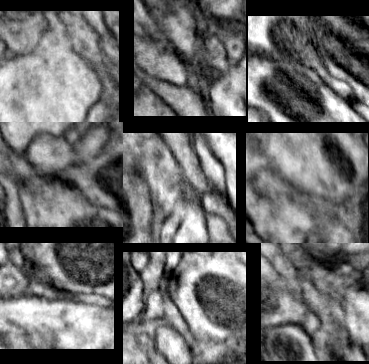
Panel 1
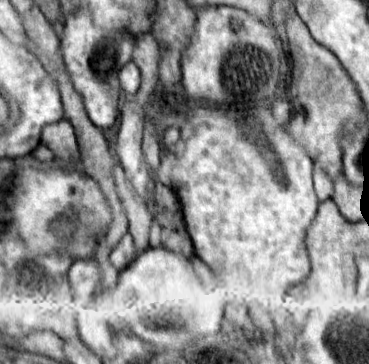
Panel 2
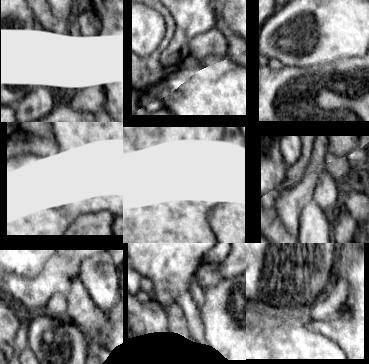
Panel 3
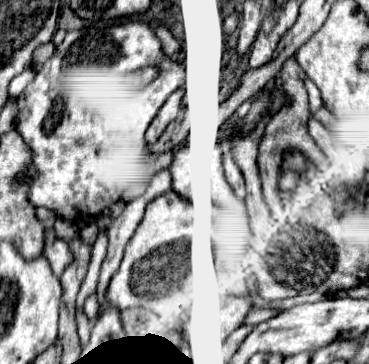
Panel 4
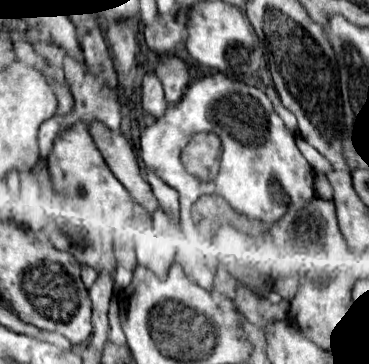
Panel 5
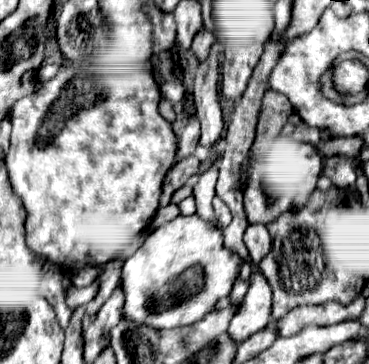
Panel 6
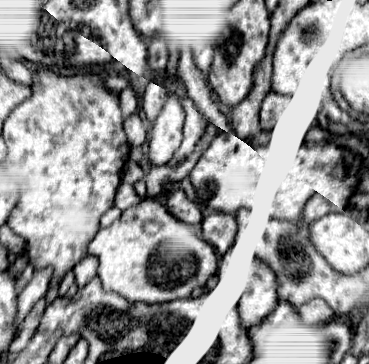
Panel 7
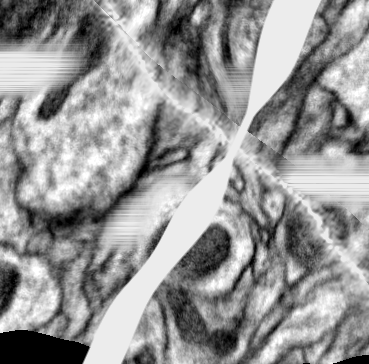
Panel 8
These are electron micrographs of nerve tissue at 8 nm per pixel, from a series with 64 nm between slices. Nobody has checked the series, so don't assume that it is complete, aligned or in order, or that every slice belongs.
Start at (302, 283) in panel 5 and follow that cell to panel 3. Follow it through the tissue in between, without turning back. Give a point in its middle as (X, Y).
(239, 225)

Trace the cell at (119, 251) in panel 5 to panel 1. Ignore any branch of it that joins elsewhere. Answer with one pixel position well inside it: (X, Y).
(172, 224)

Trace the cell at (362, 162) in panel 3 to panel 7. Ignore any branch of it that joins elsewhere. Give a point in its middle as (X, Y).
(157, 53)

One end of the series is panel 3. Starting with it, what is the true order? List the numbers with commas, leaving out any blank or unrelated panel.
3, 7, 2, 6, 8, 4, 1, 5

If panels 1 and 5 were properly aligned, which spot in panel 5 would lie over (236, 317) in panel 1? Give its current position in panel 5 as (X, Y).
(191, 349)

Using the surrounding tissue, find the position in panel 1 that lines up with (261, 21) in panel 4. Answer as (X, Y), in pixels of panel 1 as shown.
(168, 39)

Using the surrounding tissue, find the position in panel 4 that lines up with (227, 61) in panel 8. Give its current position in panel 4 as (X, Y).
(247, 61)

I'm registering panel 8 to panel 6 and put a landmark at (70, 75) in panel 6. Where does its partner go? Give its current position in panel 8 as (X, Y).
(71, 41)

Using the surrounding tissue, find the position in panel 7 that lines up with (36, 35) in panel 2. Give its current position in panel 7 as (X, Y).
(296, 5)

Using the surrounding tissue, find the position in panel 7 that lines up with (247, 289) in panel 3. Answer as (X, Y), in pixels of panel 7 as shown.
(92, 63)

